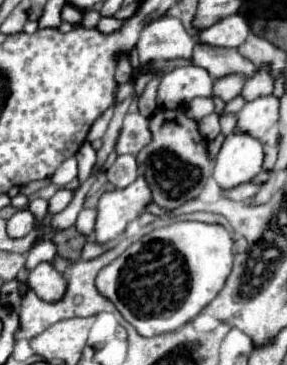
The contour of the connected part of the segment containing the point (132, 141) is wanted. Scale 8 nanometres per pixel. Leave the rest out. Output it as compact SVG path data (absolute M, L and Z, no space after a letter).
M134 100L124 118L124 126L116 144L116 154L138 154L150 140L152 134L148 130L148 118L140 114L138 102Z

